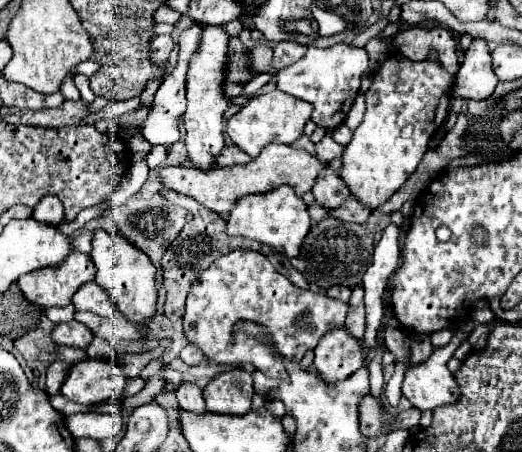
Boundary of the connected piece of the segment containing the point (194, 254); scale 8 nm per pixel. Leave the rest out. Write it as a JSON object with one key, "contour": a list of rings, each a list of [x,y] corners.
{"contour":[[[197,204],[193,218],[187,222],[187,226],[181,230],[181,234],[175,238],[175,242],[169,246],[169,250],[163,256],[163,284],[167,290],[165,298],[165,316],[175,322],[181,320],[185,314],[185,300],[191,290],[193,280],[201,270],[207,270],[217,258],[229,254],[233,248],[241,246],[239,236],[225,234],[225,220],[219,214],[211,214],[211,210],[205,210],[205,206]]]}

